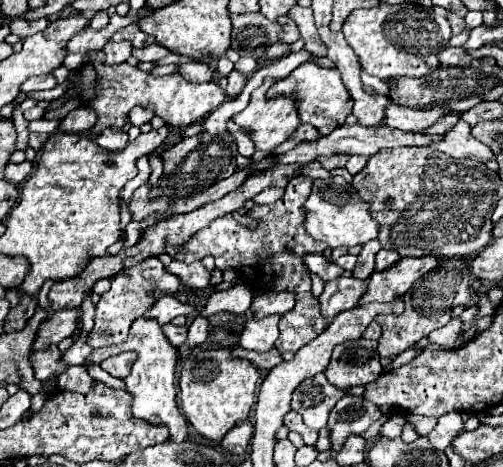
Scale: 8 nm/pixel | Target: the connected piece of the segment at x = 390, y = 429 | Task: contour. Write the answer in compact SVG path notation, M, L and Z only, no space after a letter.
M391 415L383 425L381 425L381 431L379 435L381 437L399 437L401 431L403 431L403 425L407 423L407 419L403 415Z

